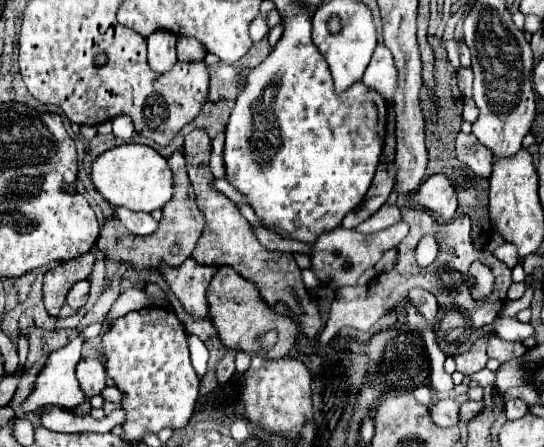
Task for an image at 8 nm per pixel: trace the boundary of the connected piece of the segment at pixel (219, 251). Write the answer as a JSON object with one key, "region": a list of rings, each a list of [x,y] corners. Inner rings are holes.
{"region":[[[196,129],[190,135],[186,135],[186,143],[184,143],[182,153],[186,157],[186,169],[188,169],[190,183],[194,187],[194,197],[196,197],[198,209],[202,211],[204,221],[206,221],[202,237],[198,239],[198,245],[192,251],[192,257],[202,265],[214,265],[214,267],[230,265],[230,267],[234,267],[236,273],[240,273],[244,279],[248,279],[256,285],[260,297],[270,307],[274,307],[278,301],[284,301],[286,305],[290,305],[292,301],[304,303],[306,313],[310,313],[312,317],[306,315],[306,313],[302,315],[302,321],[306,321],[306,327],[302,323],[302,331],[304,331],[304,335],[314,337],[320,331],[320,317],[318,317],[316,307],[310,305],[310,301],[308,301],[306,287],[304,287],[304,281],[302,281],[302,271],[296,265],[296,261],[292,259],[292,255],[286,255],[286,253],[280,255],[280,253],[266,251],[258,243],[258,239],[252,233],[248,221],[234,207],[234,203],[214,189],[214,185],[212,185],[214,177],[212,177],[210,167],[208,167],[208,159],[210,159],[210,137],[208,137],[208,133],[204,129]]]}

